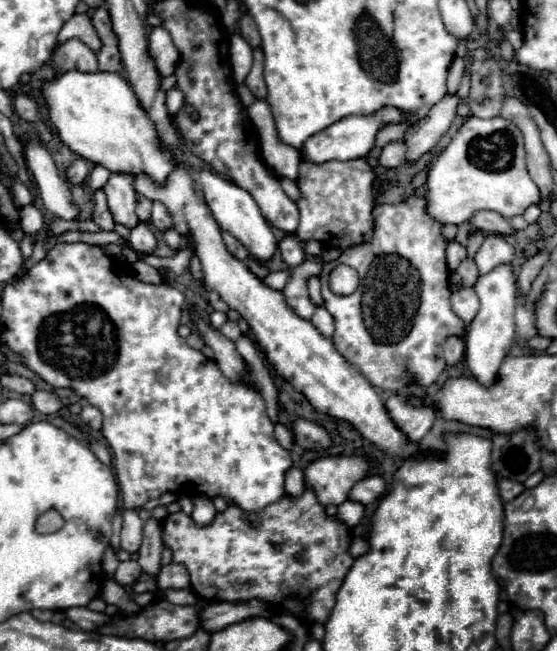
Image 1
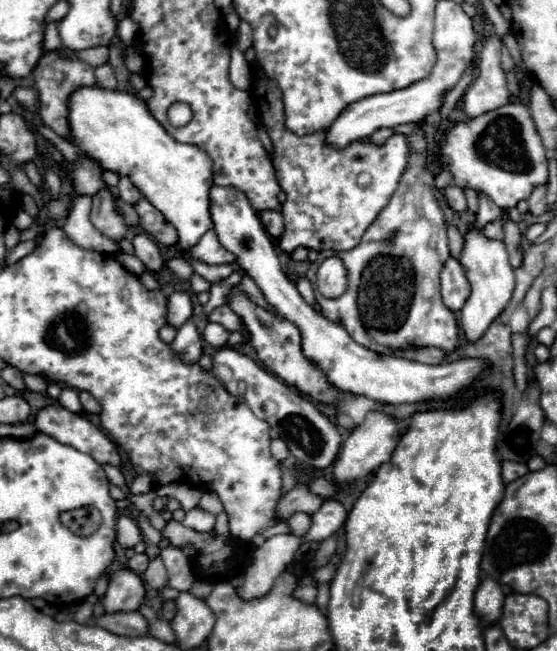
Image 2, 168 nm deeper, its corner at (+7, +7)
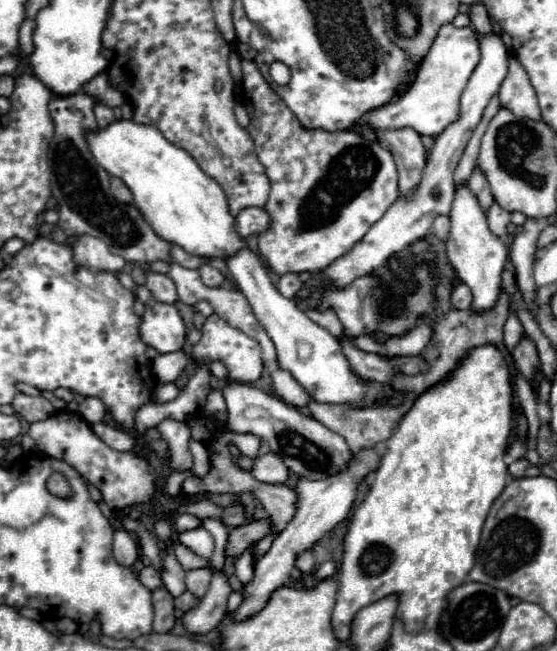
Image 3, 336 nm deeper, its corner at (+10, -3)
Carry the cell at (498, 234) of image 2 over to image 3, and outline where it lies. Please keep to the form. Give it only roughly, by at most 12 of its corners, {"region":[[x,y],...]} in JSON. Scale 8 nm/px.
{"region":[[493,201],[487,211],[491,231],[503,237],[511,213]]}

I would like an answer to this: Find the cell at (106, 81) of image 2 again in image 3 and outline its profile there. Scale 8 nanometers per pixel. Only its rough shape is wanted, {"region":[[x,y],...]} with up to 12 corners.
{"region":[[97,103],[95,117],[101,129],[113,121],[113,109]]}

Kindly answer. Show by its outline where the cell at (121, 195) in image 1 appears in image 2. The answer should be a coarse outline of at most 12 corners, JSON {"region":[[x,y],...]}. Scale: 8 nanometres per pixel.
{"region":[[110,187],[92,199],[94,227],[114,241],[128,231]]}

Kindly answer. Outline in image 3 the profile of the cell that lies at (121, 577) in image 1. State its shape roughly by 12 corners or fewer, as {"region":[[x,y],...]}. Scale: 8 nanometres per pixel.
{"region":[[145,567],[139,579],[151,591],[163,587],[155,567]]}

